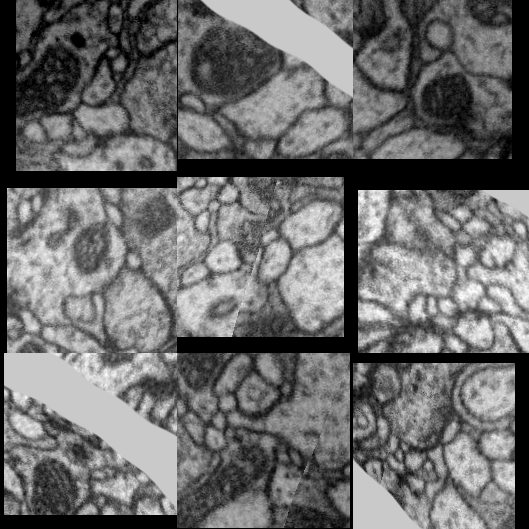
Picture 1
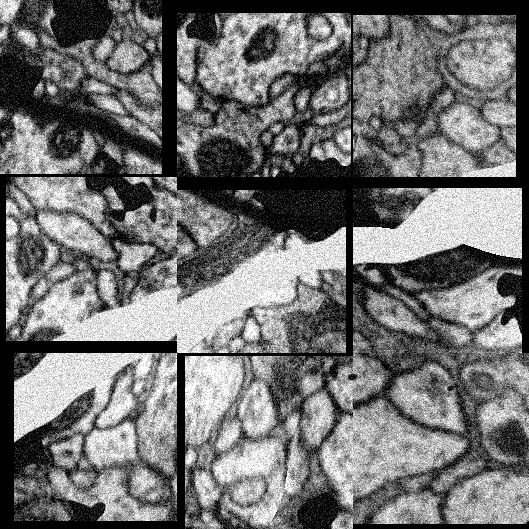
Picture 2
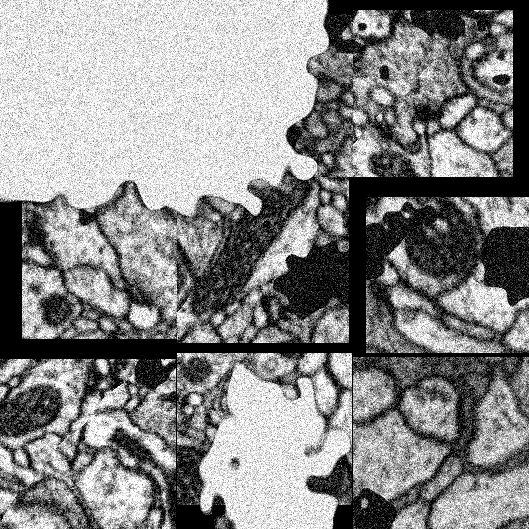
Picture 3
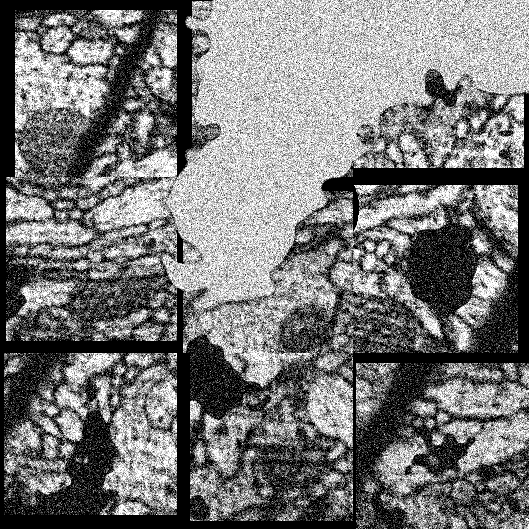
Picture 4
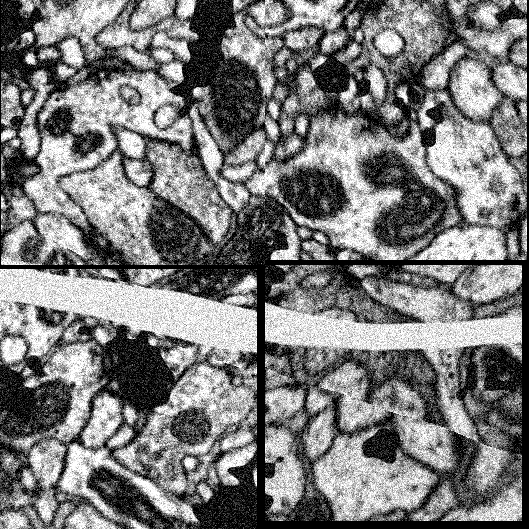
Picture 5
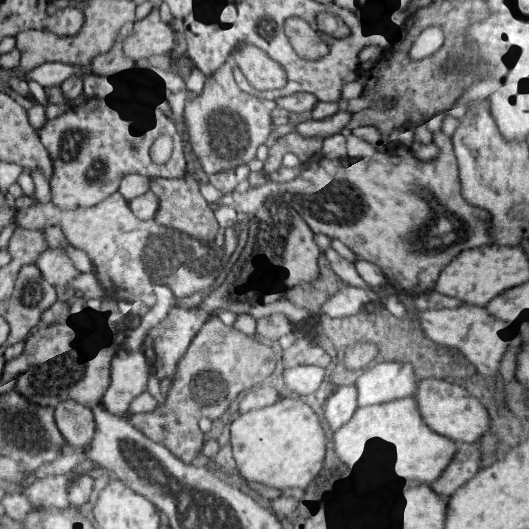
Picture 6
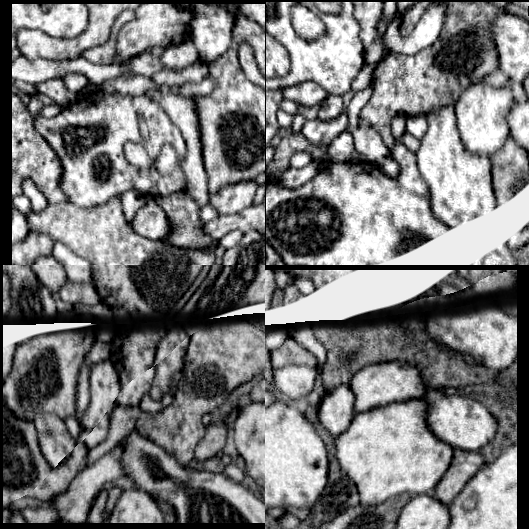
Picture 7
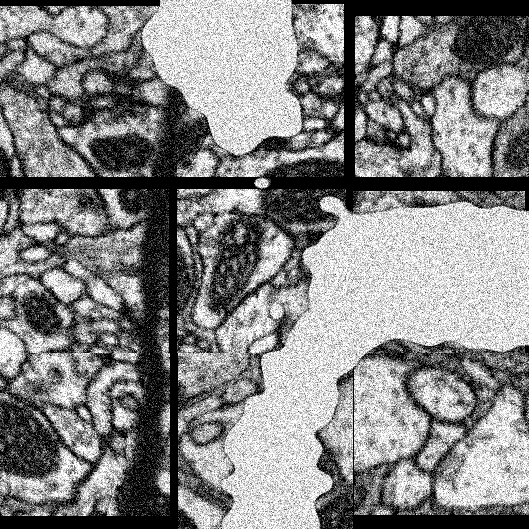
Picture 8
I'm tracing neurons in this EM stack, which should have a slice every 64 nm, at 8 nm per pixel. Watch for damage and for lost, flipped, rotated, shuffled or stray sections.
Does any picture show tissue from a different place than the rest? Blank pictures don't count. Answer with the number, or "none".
4

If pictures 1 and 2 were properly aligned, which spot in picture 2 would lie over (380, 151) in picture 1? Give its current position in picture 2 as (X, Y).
(449, 495)

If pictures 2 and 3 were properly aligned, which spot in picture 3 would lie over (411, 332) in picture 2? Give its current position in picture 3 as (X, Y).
(436, 344)

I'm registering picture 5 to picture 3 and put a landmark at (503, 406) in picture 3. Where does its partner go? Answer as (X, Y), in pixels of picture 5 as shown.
(456, 418)

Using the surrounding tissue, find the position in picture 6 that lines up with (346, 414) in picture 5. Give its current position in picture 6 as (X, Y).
(360, 396)

